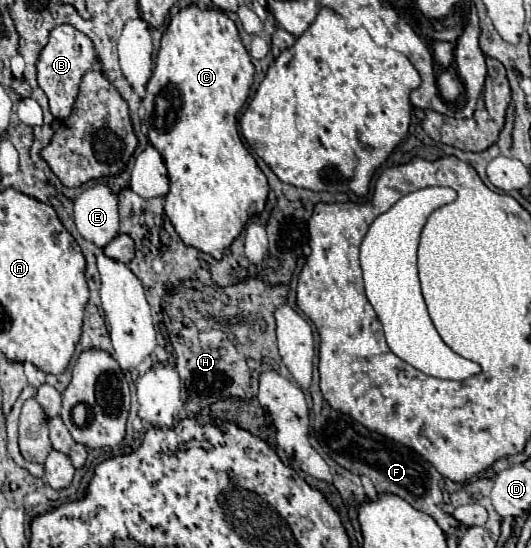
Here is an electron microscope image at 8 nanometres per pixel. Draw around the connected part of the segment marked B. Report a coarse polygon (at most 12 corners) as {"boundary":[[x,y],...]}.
{"boundary":[[70,24],[50,32],[38,58],[38,86],[50,112],[72,112],[94,46]]}

